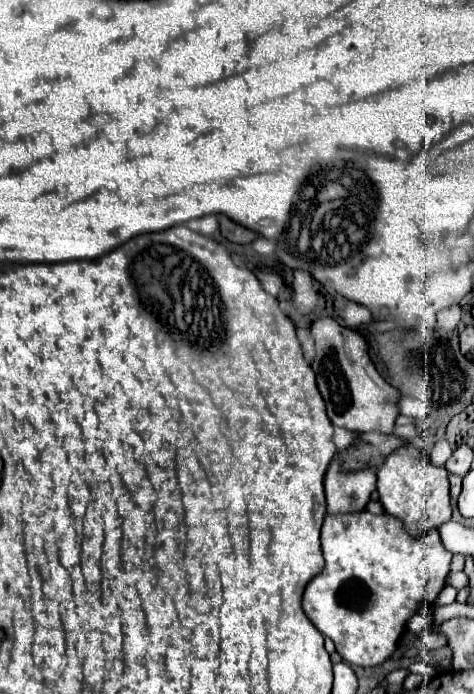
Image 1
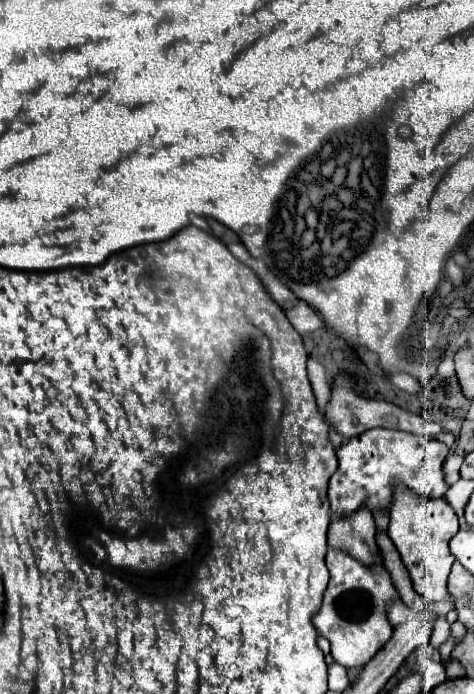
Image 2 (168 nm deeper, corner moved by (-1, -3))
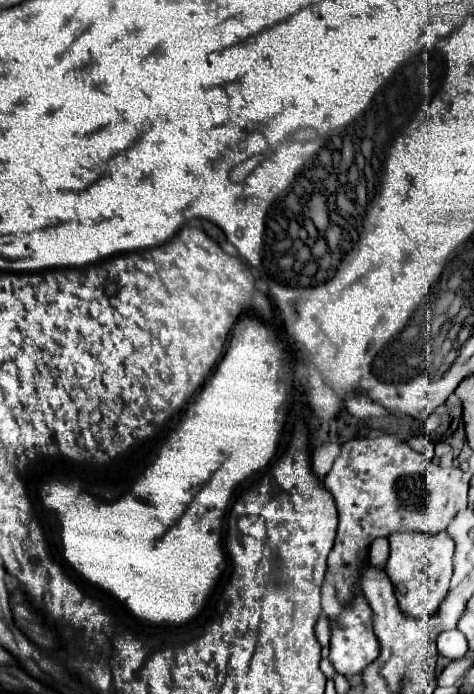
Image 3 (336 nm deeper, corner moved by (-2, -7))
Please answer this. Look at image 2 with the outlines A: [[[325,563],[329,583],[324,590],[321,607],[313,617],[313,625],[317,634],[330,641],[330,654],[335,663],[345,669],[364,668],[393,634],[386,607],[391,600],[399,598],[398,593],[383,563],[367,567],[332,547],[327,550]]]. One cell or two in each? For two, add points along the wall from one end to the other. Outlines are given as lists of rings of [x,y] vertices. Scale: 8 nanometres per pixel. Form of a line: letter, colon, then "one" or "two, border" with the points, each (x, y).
A: one

